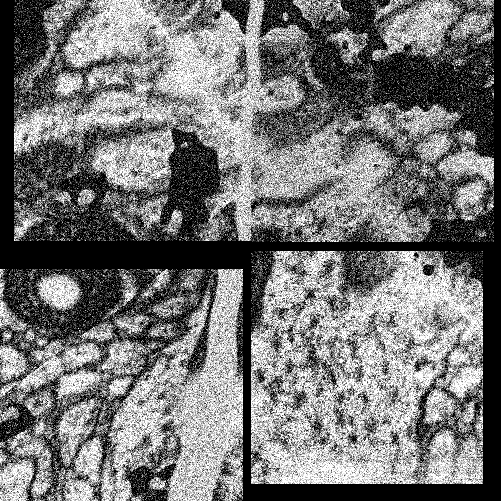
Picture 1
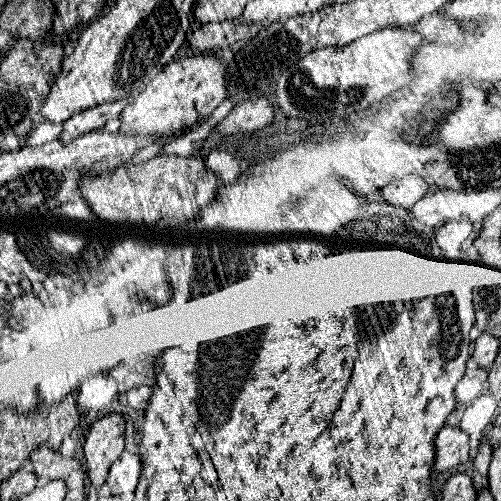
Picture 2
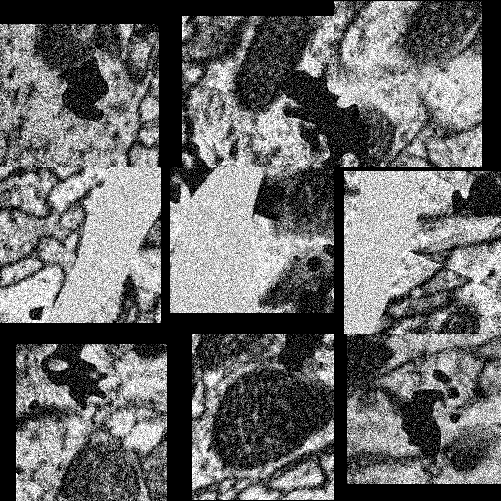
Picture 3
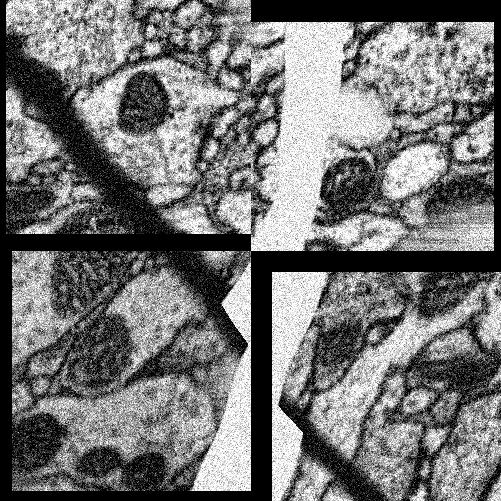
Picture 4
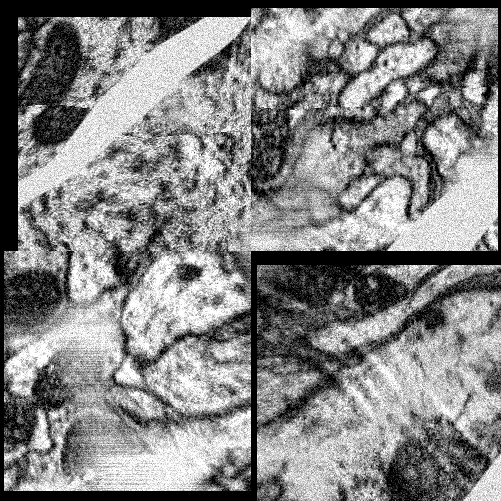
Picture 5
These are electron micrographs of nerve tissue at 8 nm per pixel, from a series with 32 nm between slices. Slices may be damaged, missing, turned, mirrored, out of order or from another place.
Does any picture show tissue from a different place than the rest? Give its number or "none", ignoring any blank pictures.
4

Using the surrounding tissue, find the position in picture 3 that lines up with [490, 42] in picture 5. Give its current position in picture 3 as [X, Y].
[257, 37]

